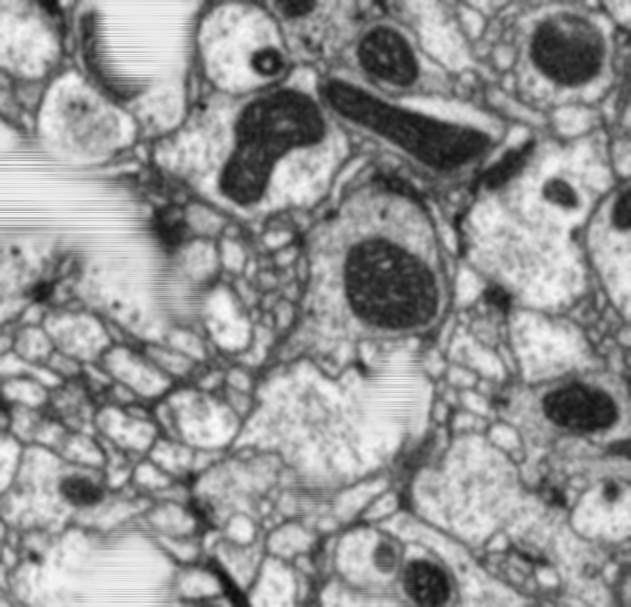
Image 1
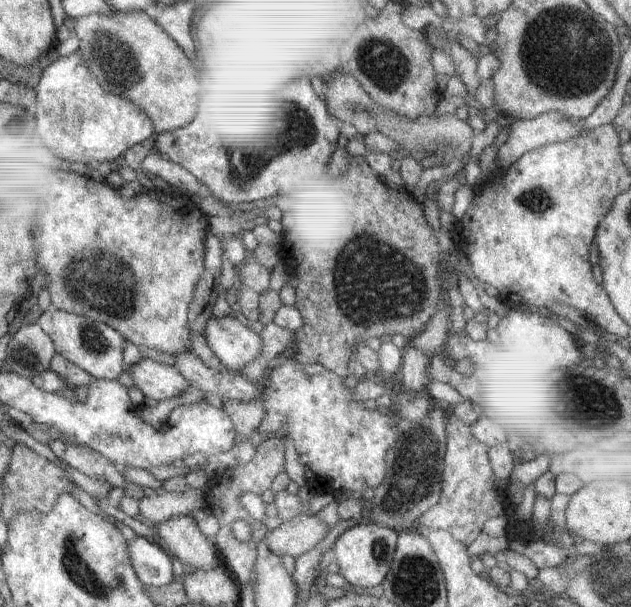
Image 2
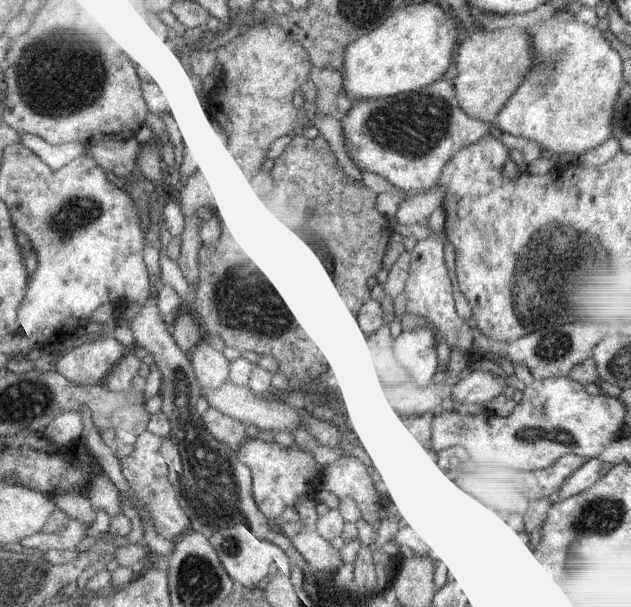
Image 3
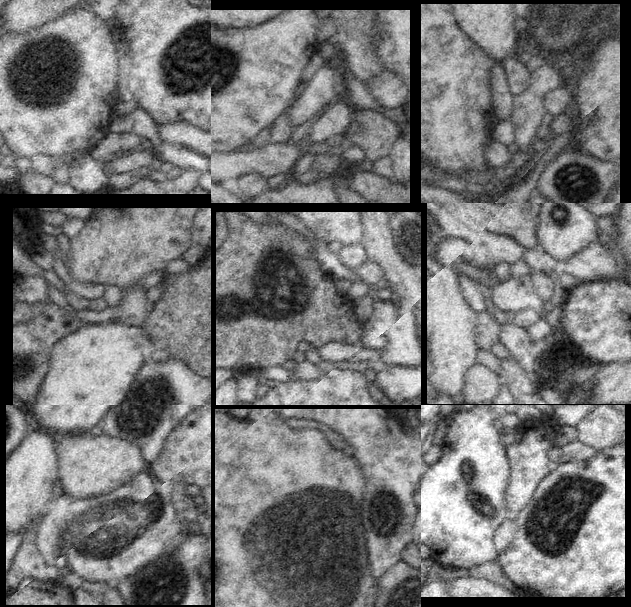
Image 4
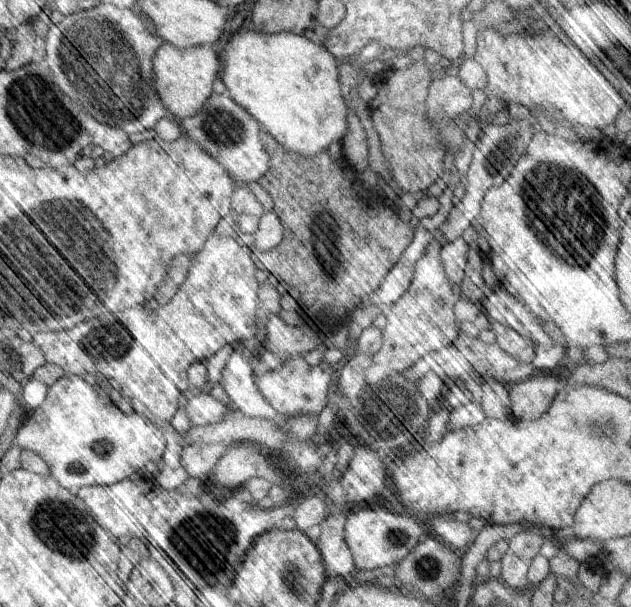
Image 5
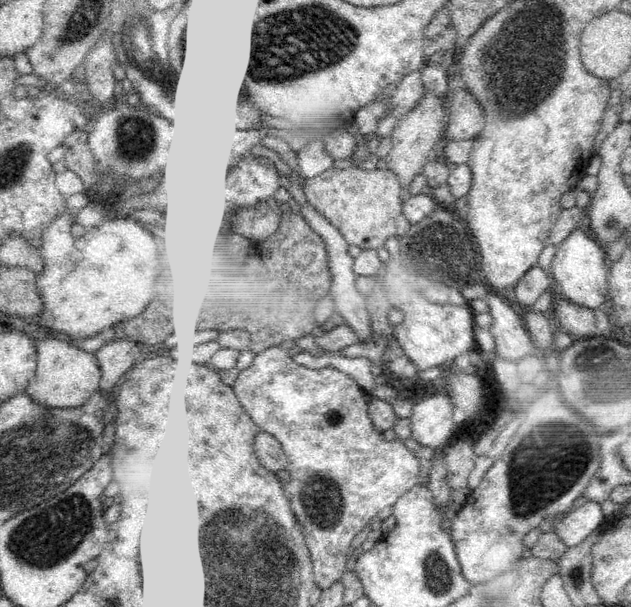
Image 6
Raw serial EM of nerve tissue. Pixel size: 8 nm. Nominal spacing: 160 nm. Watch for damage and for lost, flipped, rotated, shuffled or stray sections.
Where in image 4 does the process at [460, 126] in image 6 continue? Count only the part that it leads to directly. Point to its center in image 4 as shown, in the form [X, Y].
[390, 89]

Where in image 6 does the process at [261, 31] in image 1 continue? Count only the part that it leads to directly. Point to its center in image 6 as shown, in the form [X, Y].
[87, 283]

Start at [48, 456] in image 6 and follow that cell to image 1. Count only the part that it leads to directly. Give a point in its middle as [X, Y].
[76, 125]

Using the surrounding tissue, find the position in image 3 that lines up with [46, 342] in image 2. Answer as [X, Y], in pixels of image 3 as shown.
[600, 344]

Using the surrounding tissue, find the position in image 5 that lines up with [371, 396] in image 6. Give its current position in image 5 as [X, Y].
[232, 350]

